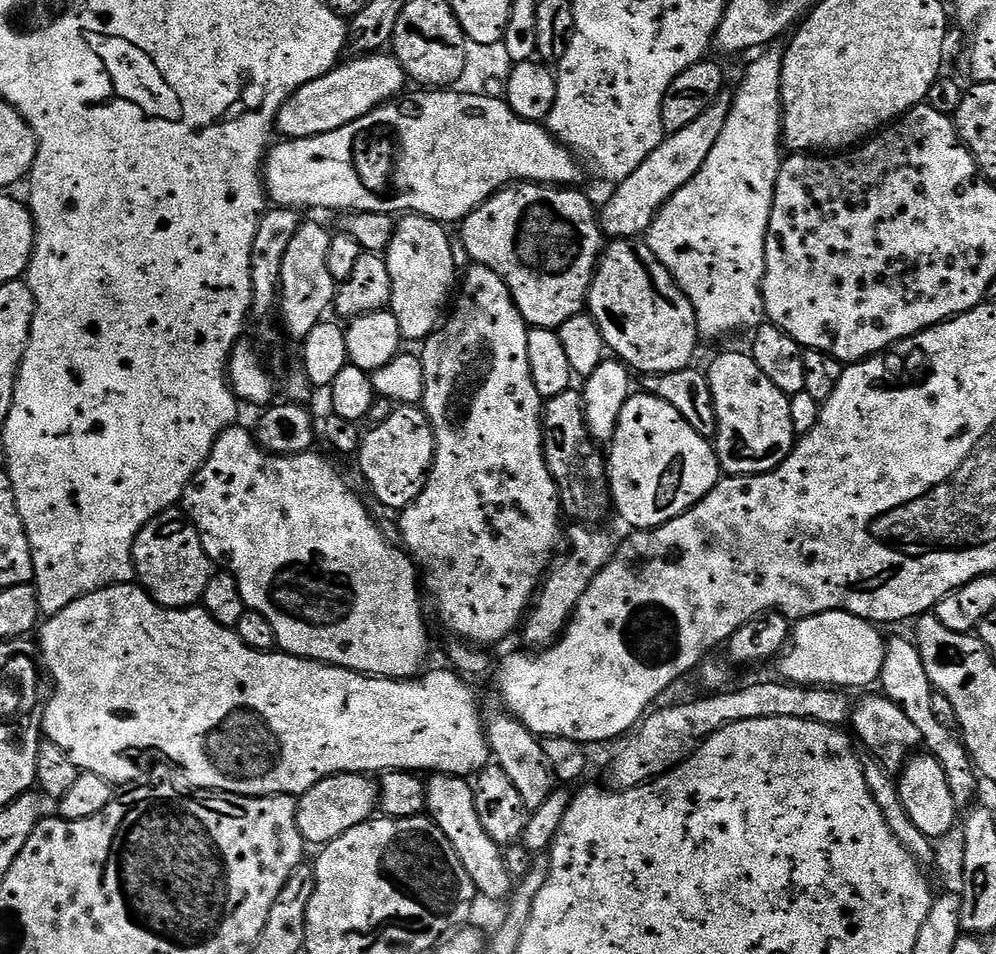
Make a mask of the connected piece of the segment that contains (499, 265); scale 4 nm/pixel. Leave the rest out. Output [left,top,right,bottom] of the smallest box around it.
[459,182,606,330]

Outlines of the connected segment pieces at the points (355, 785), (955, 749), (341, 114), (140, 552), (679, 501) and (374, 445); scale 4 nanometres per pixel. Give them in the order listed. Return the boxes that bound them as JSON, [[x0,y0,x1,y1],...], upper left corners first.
[[296,772,374,846],[878,636,978,806],[274,55,406,140],[132,507,214,608],[606,394,722,530],[358,406,435,510]]

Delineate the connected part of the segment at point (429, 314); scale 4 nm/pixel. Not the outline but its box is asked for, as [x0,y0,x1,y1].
[386,214,458,342]

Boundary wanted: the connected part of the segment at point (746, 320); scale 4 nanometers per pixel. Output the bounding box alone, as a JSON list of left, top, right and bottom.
[646,46,784,340]

